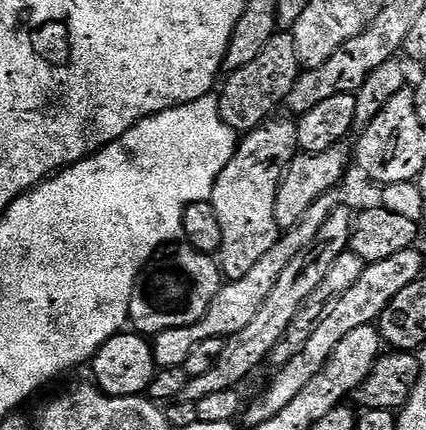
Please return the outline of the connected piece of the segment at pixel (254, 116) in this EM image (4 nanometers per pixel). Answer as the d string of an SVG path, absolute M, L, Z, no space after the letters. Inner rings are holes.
M277 30L270 41L254 61L242 65L242 69L231 72L223 80L218 91L220 112L222 121L230 125L230 129L237 133L257 131L263 123L268 122L277 114L276 106L287 100L290 89L294 89L294 81L298 81L301 73L301 65L298 61L298 45L294 45L294 37L291 31Z

